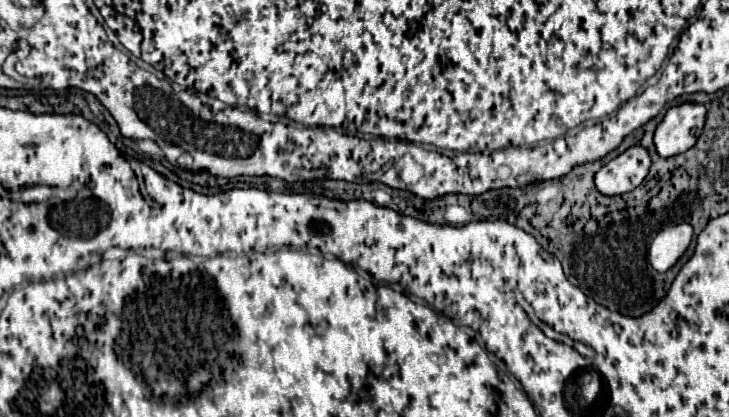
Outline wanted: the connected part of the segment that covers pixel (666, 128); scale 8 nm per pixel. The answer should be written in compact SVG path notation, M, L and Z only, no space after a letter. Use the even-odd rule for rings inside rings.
M685 102L667 110L655 130L655 148L661 158L671 158L687 152L699 138L705 124L705 106Z

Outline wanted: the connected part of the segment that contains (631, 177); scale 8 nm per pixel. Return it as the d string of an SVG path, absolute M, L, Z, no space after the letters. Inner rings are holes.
M631 146L595 174L595 188L603 196L627 194L637 188L651 166L649 154L641 146Z

